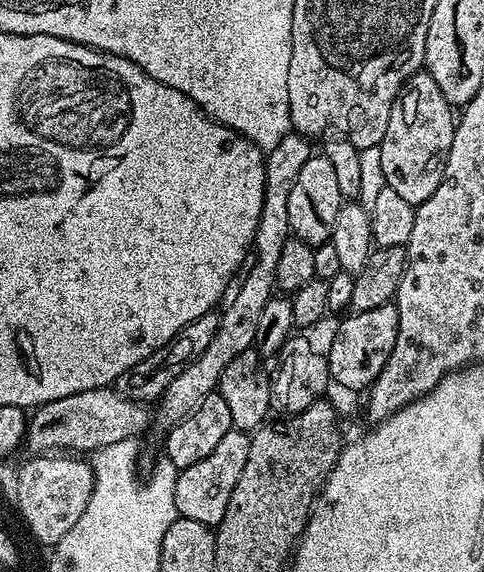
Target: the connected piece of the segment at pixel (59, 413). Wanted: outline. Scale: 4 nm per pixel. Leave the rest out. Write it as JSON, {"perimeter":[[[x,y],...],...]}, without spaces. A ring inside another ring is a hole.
{"perimeter":[[[98,387],[83,393],[71,394],[57,401],[47,402],[36,408],[27,426],[25,445],[35,455],[43,455],[51,449],[69,449],[71,453],[92,453],[107,445],[141,435],[148,423],[148,408],[120,395],[111,387]]]}

